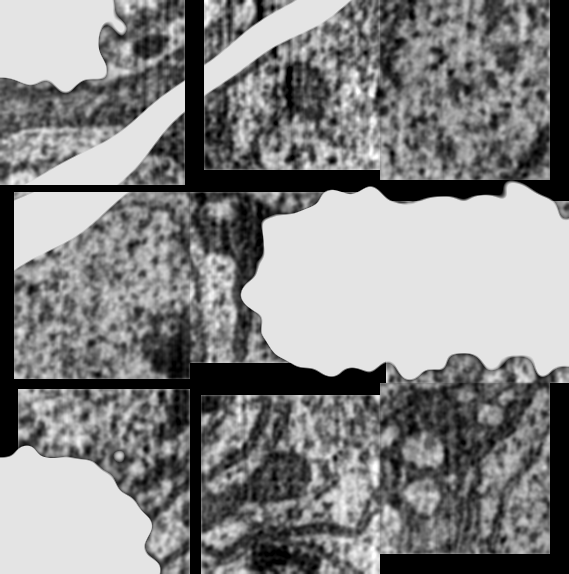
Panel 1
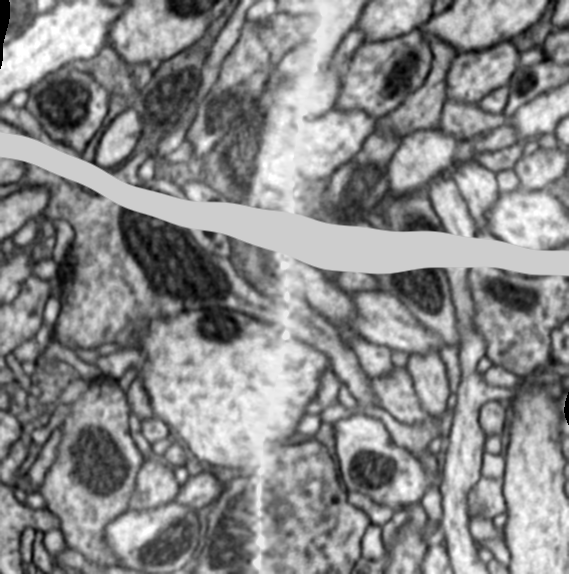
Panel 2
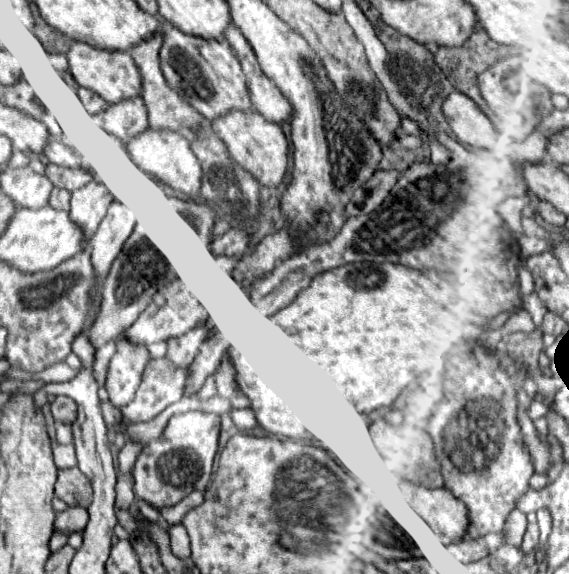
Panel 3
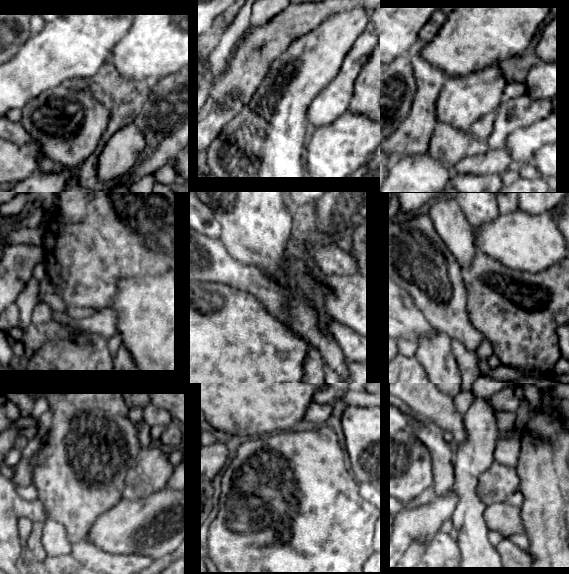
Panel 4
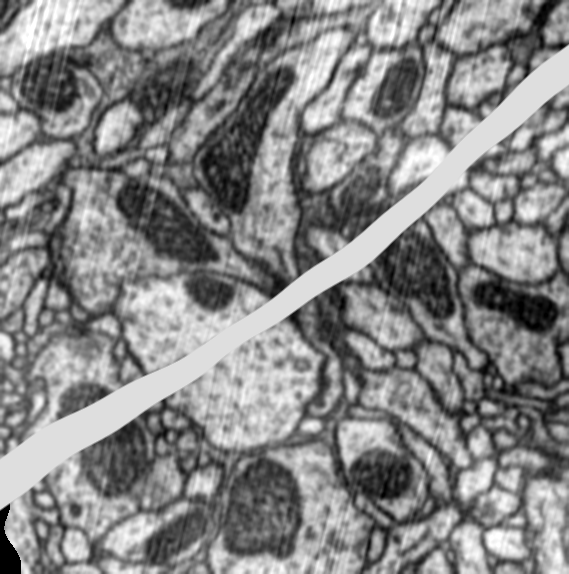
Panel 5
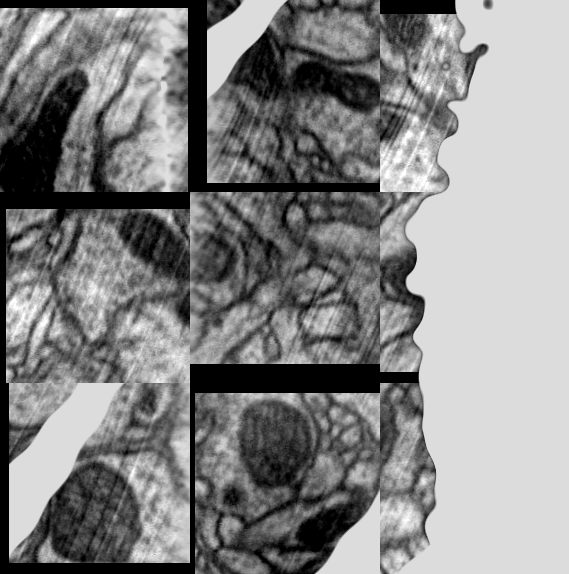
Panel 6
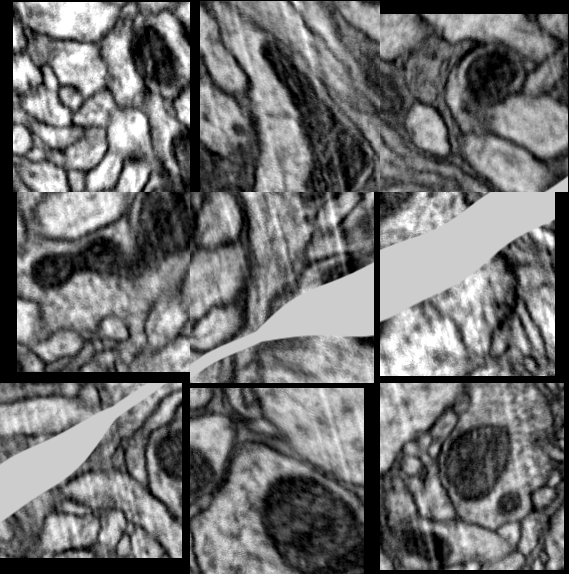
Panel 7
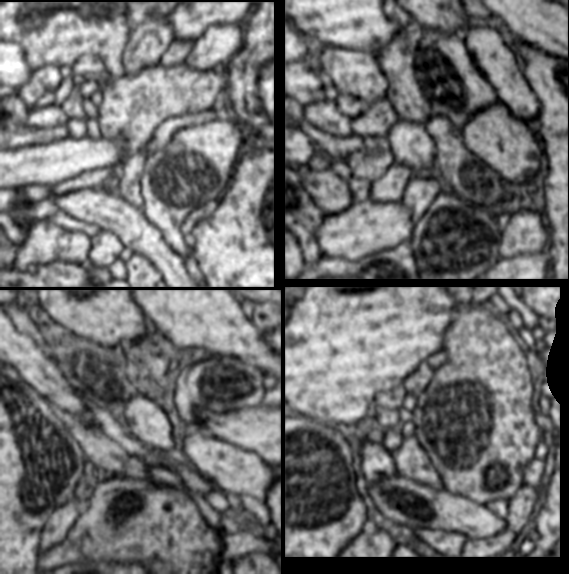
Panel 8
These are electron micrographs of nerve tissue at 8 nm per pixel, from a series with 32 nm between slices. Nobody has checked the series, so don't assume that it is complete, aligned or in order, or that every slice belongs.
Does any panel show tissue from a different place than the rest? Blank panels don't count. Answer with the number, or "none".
1

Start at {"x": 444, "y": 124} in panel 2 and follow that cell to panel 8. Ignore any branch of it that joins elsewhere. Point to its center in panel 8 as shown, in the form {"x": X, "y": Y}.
{"x": 375, "y": 122}

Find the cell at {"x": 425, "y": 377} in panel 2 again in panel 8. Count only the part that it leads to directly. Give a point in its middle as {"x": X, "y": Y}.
{"x": 152, "y": 38}

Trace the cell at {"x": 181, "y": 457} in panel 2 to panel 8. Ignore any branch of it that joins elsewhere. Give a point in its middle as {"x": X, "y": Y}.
{"x": 386, "y": 419}

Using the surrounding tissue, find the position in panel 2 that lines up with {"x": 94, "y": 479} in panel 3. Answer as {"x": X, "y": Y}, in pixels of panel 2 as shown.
{"x": 464, "y": 489}

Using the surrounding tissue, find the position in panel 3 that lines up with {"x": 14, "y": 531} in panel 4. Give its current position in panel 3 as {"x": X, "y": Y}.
{"x": 553, "y": 522}

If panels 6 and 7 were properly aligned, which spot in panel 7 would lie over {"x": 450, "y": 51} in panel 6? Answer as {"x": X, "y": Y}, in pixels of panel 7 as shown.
{"x": 264, "y": 199}

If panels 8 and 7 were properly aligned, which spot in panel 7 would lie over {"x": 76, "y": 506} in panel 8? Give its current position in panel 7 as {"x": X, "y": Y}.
{"x": 350, "y": 200}

